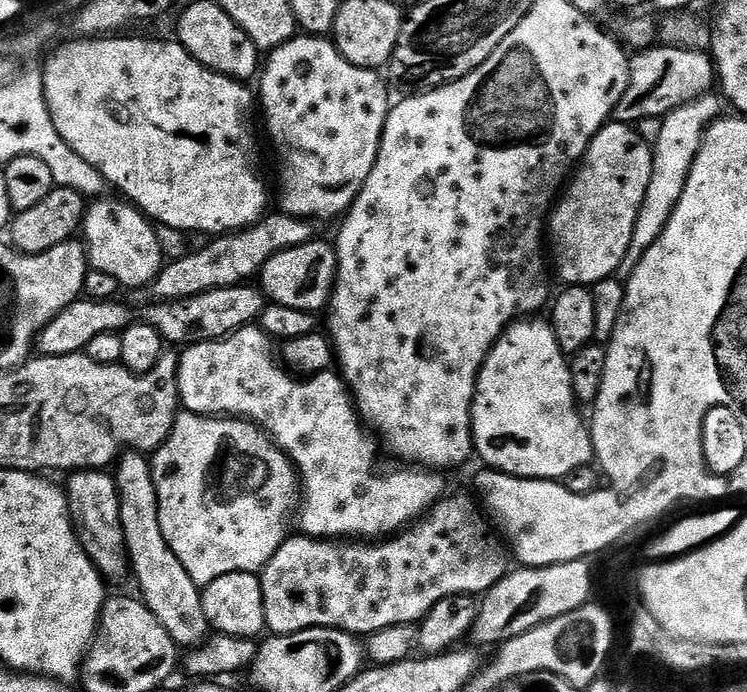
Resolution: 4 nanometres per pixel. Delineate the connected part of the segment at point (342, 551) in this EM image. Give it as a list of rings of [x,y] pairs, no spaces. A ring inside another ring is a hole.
[[[445,495],[415,524],[379,542],[349,542],[344,538],[313,540],[303,534],[289,535],[259,573],[266,610],[265,629],[273,636],[289,636],[307,628],[337,628],[339,632],[367,638],[390,626],[419,625],[442,598],[476,598],[486,594],[509,571],[510,556],[501,537],[492,533],[491,526],[484,521],[485,513],[473,500],[468,496]]]

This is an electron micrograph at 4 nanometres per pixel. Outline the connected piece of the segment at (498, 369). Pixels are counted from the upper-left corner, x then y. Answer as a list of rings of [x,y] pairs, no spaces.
[[[540,318],[515,321],[489,350],[476,379],[476,396],[472,400],[472,443],[475,455],[481,456],[489,469],[529,480],[560,482],[570,470],[593,463],[592,434],[585,417],[584,420],[580,417],[568,369],[569,357],[556,341],[551,323],[536,319]]]

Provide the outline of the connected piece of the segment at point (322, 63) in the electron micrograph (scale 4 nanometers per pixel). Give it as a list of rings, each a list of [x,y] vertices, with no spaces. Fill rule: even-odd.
[[[300,34],[267,53],[259,80],[258,108],[264,111],[264,124],[280,163],[279,211],[304,220],[343,217],[358,198],[366,178],[370,178],[370,170],[374,170],[378,158],[380,139],[390,111],[389,85],[385,77],[379,71],[346,62],[331,39]]]

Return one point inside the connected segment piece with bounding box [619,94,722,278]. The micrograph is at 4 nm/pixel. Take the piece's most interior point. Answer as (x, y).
(682, 131)

